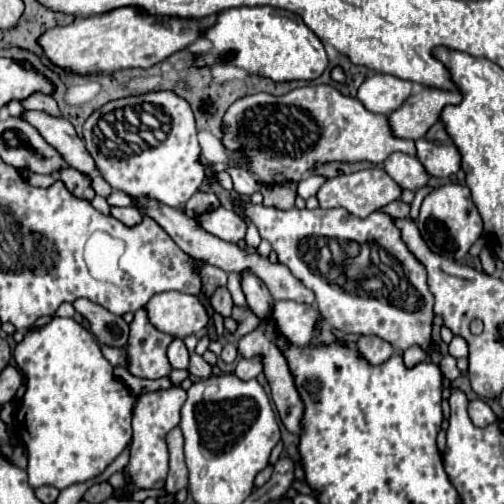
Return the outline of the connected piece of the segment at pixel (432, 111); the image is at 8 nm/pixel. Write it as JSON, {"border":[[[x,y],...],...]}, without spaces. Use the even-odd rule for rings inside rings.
{"border":[[[415,85],[411,97],[401,105],[401,109],[389,115],[389,125],[397,137],[421,139],[441,119],[441,111],[447,105],[459,103],[461,93],[457,91],[441,91]]]}

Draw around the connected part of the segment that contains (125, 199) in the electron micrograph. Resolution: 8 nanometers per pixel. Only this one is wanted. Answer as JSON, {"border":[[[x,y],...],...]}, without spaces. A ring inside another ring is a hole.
{"border":[[[113,191],[113,193],[111,193],[111,195],[107,198],[107,202],[110,206],[117,207],[134,206],[131,196],[121,191]]]}

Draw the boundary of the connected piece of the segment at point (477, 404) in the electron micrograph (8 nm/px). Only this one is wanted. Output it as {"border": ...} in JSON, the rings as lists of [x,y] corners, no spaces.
{"border":[[[483,399],[469,401],[469,417],[471,417],[473,425],[477,425],[477,427],[487,427],[487,425],[495,423],[495,419],[497,419],[493,409]]]}

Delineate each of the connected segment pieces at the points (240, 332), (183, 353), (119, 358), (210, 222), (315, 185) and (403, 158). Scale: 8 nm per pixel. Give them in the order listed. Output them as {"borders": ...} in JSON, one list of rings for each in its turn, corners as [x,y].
{"borders":[[[[233,307],[233,317],[237,319],[237,323],[239,323],[239,329],[237,329],[237,333],[235,335],[227,335],[227,339],[229,341],[239,341],[239,337],[243,337],[245,333],[249,333],[249,331],[253,331],[261,321],[253,315],[253,311],[245,311],[245,309],[239,309],[239,307]]],[[[175,339],[169,345],[169,363],[173,369],[189,369],[189,351],[181,339]]],[[[101,345],[101,353],[103,353],[103,357],[105,357],[111,365],[125,365],[125,353],[123,353],[121,349]]],[[[217,207],[217,209],[211,209],[203,215],[199,215],[197,223],[205,231],[209,231],[211,235],[215,235],[223,241],[231,241],[231,243],[241,241],[245,237],[245,231],[247,231],[243,217],[235,211],[225,209],[225,207]]],[[[309,175],[309,177],[305,177],[301,183],[299,183],[299,197],[303,197],[303,199],[309,199],[309,197],[313,197],[317,191],[319,191],[319,187],[325,183],[325,177],[317,177],[317,175]]],[[[393,153],[393,157],[389,157],[389,161],[383,163],[383,169],[403,189],[409,189],[409,191],[419,191],[421,187],[429,185],[429,179],[431,179],[423,163],[417,157],[411,157],[405,153]]]]}

